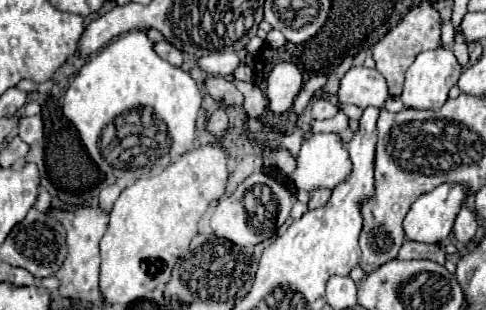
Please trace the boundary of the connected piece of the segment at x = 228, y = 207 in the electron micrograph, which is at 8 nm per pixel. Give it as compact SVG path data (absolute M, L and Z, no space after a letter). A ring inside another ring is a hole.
M252 173L248 179L244 179L244 183L240 183L236 187L236 191L232 195L224 195L216 203L212 219L210 219L210 227L212 227L212 233L216 237L228 239L228 241L232 241L232 243L236 243L240 247L254 247L254 245L258 245L258 243L262 243L262 241L266 241L266 239L276 235L276 231L288 219L292 205L294 205L294 197L290 193L286 193L284 185L276 183L274 179L266 177L264 173ZM258 185L260 185L260 195L254 193L254 197L256 197L254 211L248 211L244 199Z

